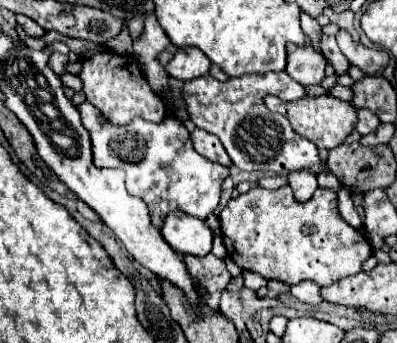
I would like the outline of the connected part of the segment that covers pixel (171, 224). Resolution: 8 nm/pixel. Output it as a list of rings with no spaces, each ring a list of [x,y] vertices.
[[[182,211],[168,213],[162,227],[162,237],[172,245],[176,253],[196,257],[208,255],[212,251],[214,239],[210,227],[202,219],[196,219]]]

